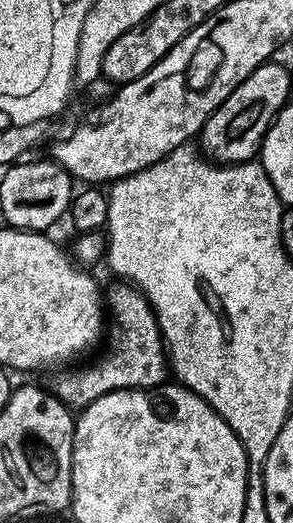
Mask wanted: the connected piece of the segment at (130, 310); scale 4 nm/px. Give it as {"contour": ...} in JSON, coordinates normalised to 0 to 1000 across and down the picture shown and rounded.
{"contour":[[[392,543],[406,545],[358,560],[358,591],[372,600],[372,635],[358,644],[365,669],[314,698],[273,696],[191,711],[201,715],[188,721],[181,750],[218,774],[256,786],[276,786],[304,771],[345,763],[345,755],[372,755],[403,744],[526,744],[577,721],[570,662],[556,656],[529,597],[502,566],[464,545]]]}

